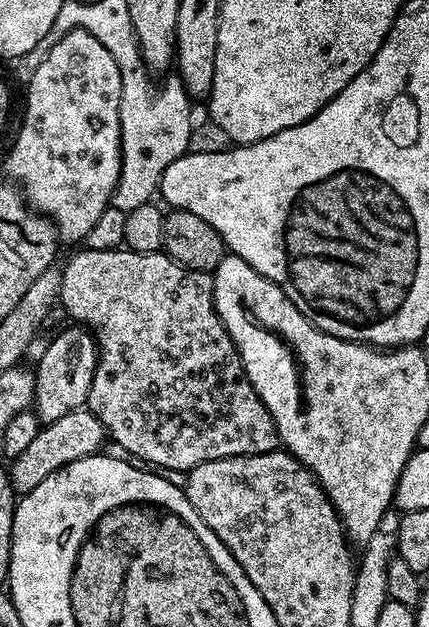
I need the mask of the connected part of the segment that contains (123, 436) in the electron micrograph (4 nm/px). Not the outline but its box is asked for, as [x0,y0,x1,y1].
[59,249,278,472]

